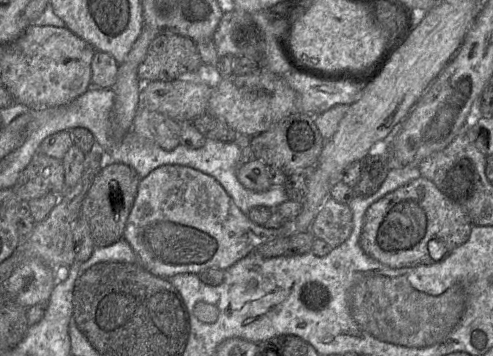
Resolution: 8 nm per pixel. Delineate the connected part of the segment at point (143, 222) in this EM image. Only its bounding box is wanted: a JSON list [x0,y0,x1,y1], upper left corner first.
[122,164,330,277]

